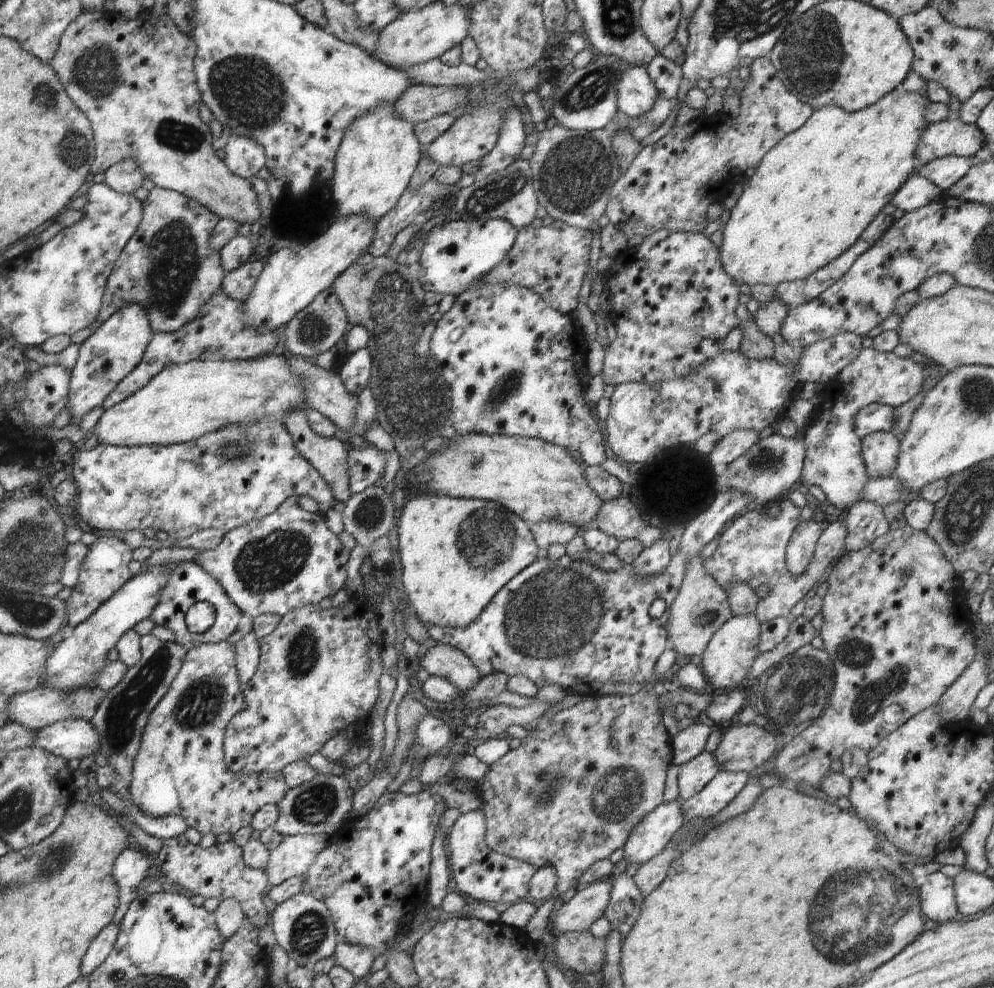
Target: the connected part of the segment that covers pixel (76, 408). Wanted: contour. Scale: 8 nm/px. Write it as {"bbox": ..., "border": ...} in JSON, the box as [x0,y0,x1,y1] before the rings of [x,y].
{"bbox":[65,303,153,425],"border":[[[130,303],[117,310],[110,318],[101,323],[96,331],[81,344],[76,365],[71,370],[70,390],[68,393],[68,402],[65,406],[68,408],[68,412],[70,412],[70,424],[79,425],[80,420],[90,410],[94,410],[96,406],[102,406],[106,397],[118,386],[118,383],[123,378],[126,378],[126,375],[130,374],[130,371],[134,370],[135,366],[138,366],[138,363],[142,360],[146,352],[153,333],[147,310],[143,309],[143,306],[138,303]]]}

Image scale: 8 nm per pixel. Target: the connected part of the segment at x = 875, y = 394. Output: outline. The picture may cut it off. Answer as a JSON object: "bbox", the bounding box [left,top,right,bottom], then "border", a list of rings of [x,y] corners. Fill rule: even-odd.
{"bbox":[800,347,927,510],"border":[[[874,347],[862,348],[858,356],[846,368],[840,371],[828,384],[818,388],[819,400],[817,406],[810,414],[810,424],[806,428],[803,439],[805,440],[805,459],[800,482],[810,486],[822,488],[827,496],[827,503],[836,509],[847,510],[862,499],[864,486],[869,481],[869,476],[862,458],[861,438],[854,432],[855,414],[865,406],[872,403],[888,405],[897,408],[901,404],[913,399],[922,390],[923,382],[927,377],[925,366],[916,364],[910,358],[900,358],[892,353],[878,352]]]}

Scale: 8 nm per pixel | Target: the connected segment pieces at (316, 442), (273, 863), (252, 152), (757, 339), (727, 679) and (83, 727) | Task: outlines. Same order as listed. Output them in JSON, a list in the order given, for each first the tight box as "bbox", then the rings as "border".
[{"bbox":[283,408,353,502],"border":[[[302,408],[290,413],[287,412],[283,423],[292,437],[294,448],[322,475],[322,478],[331,488],[332,496],[336,502],[348,502],[353,492],[349,487],[349,474],[347,473],[349,467],[347,462],[348,450],[344,448],[344,444],[336,438],[327,439],[314,434]]]},{"bbox":[265,835,329,887],"border":[[[286,835],[269,853],[265,868],[270,887],[278,886],[292,877],[304,878],[316,855],[329,845],[329,835]]]},{"bbox":[223,134,268,179],"border":[[[232,134],[223,149],[226,152],[223,161],[236,176],[251,179],[264,165],[268,166],[265,150],[253,139]]]},{"bbox":[739,315,776,359],"border":[[[750,315],[746,321],[741,321],[739,326],[742,330],[743,339],[739,351],[749,359],[772,359],[776,338],[764,334],[755,323],[755,317]]]},{"bbox":[698,614,761,691],"border":[[[755,614],[742,615],[741,617],[732,617],[724,626],[721,626],[714,636],[710,639],[706,650],[698,659],[701,671],[706,677],[709,688],[723,689],[726,691],[733,691],[739,687],[745,687],[749,683],[749,672],[752,668],[754,660],[761,653],[758,650],[760,644],[761,622],[757,619]]]},{"bbox":[33,718,99,761],"border":[[[74,718],[40,729],[33,746],[68,761],[72,758],[81,760],[98,754],[99,736],[90,721]]]}]

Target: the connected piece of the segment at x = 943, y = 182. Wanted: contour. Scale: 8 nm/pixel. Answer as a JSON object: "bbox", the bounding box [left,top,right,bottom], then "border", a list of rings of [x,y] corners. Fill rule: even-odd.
{"bbox":[916,155,971,193],"border":[[[948,155],[940,157],[918,168],[916,174],[939,186],[945,193],[970,170],[971,161],[966,157]]]}

